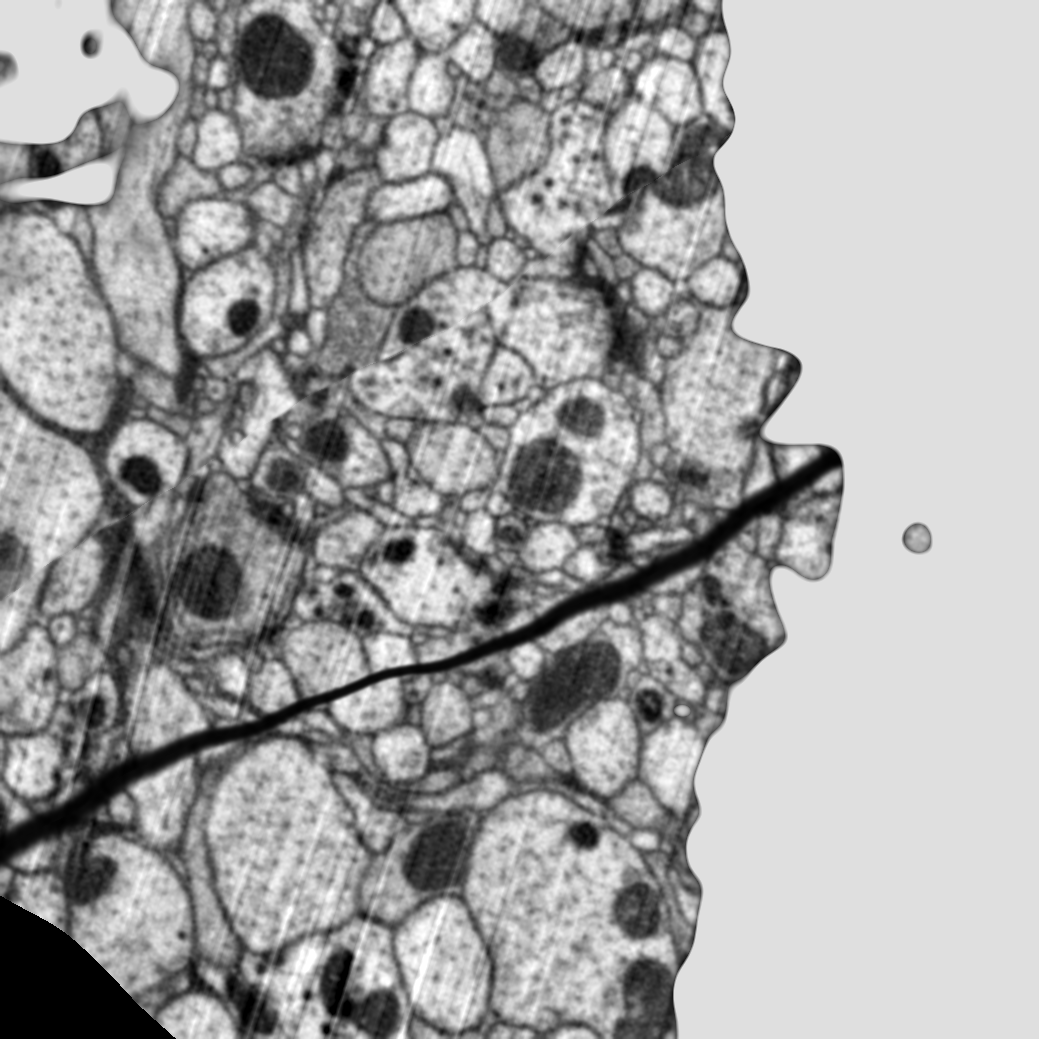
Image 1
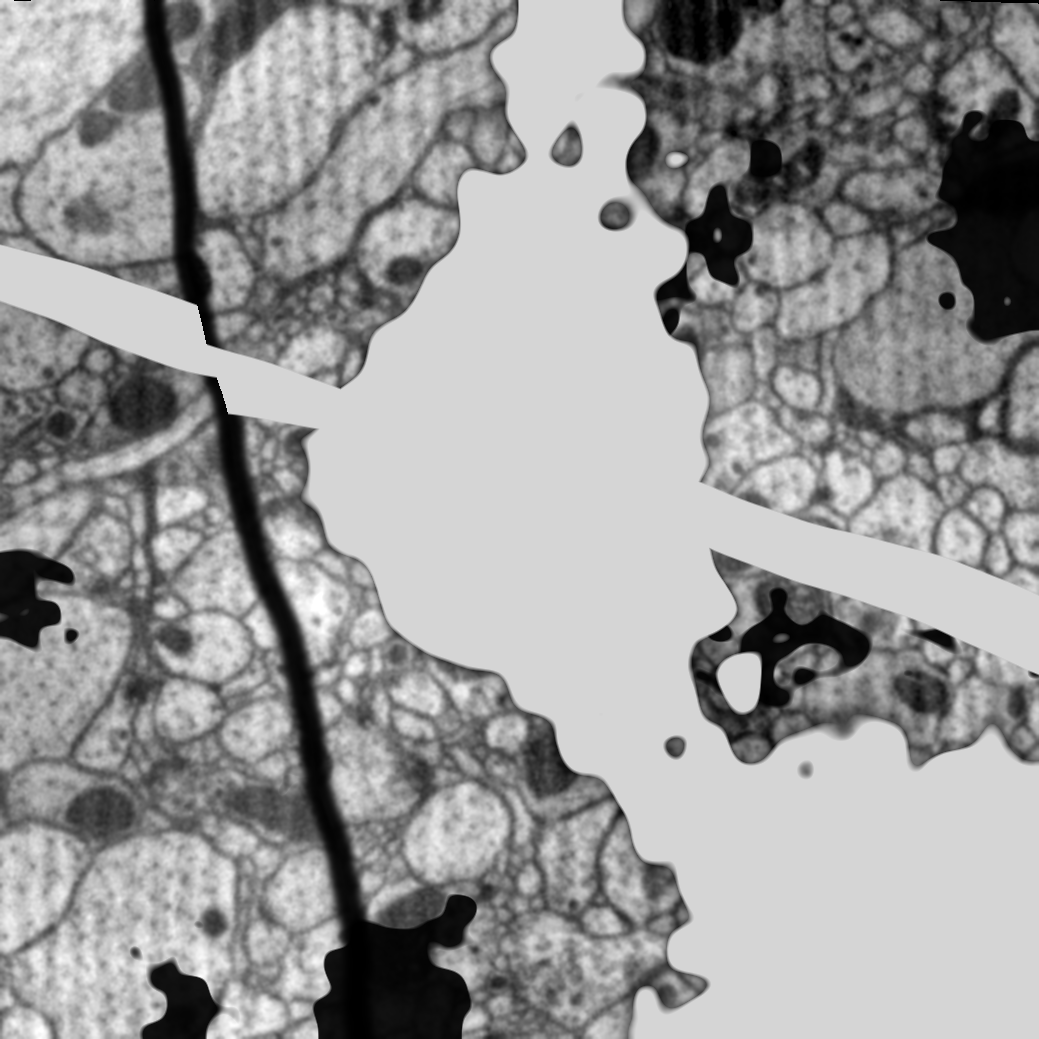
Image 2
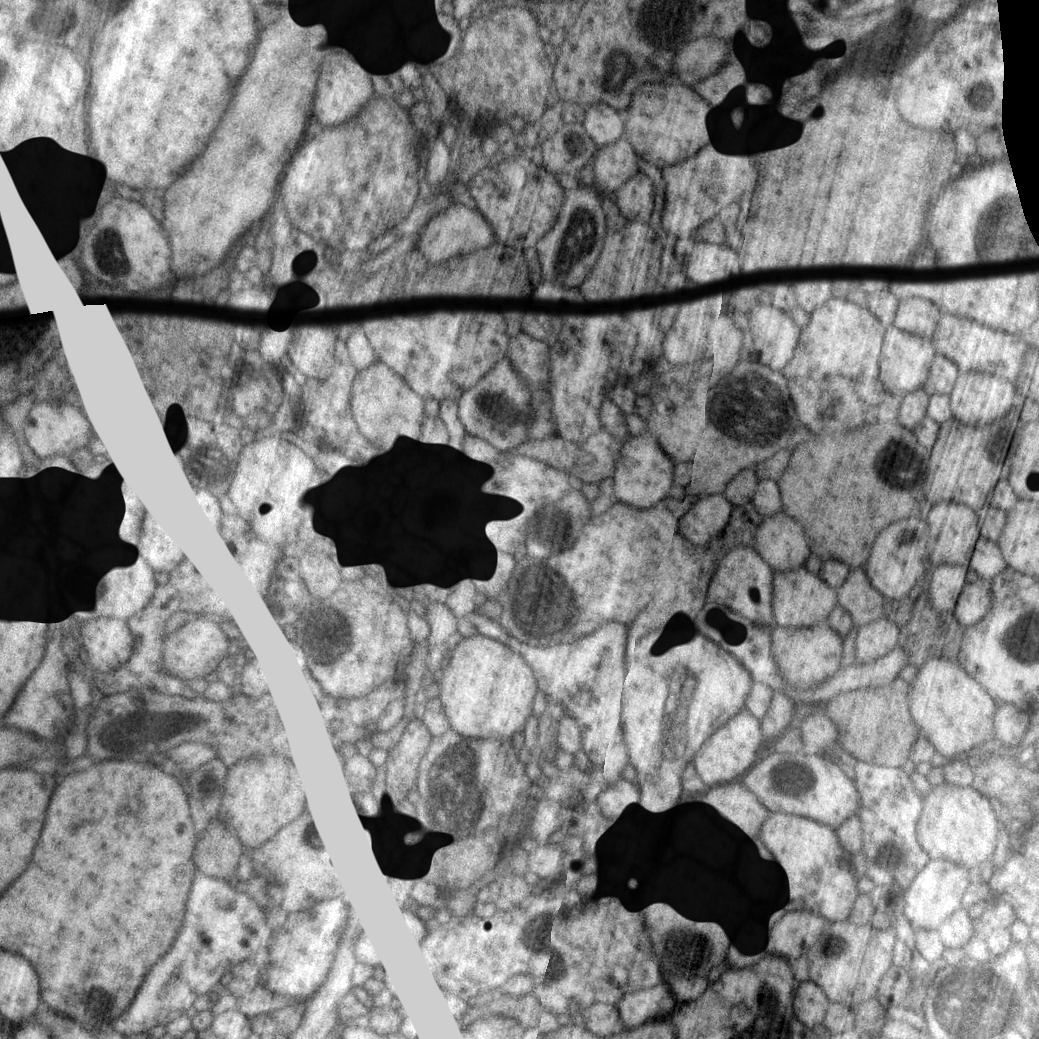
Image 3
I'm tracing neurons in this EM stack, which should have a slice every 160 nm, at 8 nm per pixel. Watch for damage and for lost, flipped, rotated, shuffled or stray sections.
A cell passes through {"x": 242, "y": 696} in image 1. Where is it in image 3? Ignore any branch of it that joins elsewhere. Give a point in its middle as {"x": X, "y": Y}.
{"x": 51, "y": 429}

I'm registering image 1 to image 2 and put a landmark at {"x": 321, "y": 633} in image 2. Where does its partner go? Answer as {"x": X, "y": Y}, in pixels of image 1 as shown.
{"x": 451, "y": 571}

